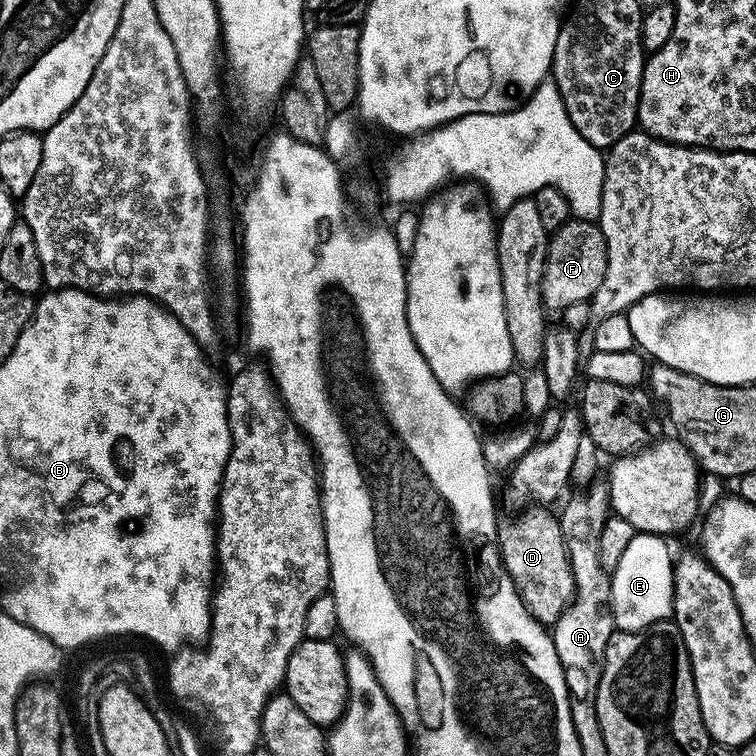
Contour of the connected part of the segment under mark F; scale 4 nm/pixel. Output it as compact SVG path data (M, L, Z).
M570 218L557 232L551 233L548 258L544 263L544 280L540 283L545 309L563 310L576 302L591 301L602 286L608 266L608 243L599 223Z

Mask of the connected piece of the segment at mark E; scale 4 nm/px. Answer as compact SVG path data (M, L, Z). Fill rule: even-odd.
M637 534L622 553L622 562L610 573L612 582L612 618L622 632L637 632L673 615L673 553L668 553L667 539L656 534Z

